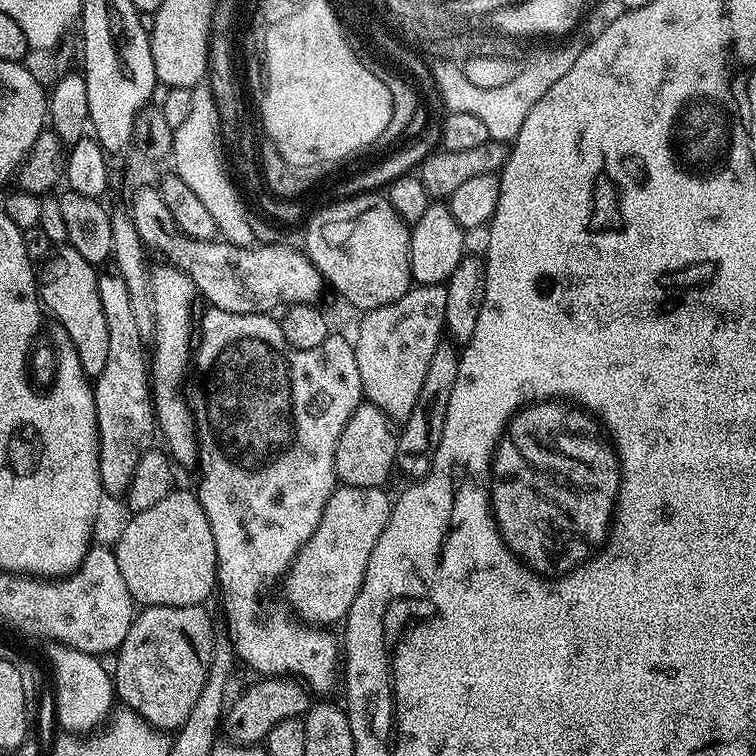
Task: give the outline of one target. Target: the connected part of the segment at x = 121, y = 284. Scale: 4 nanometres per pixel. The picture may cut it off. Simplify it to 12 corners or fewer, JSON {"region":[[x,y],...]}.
{"region":[[119,272],[99,273],[100,484],[123,497],[158,440],[150,360]]}

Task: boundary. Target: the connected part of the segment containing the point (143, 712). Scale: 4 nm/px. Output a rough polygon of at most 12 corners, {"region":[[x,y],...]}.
{"region":[[145,607],[115,653],[115,695],[179,730],[206,686],[212,616]]}

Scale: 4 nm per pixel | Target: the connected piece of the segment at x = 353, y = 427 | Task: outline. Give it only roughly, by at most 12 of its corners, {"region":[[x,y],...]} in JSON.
{"region":[[361,402],[334,450],[341,485],[384,488],[398,436]]}

